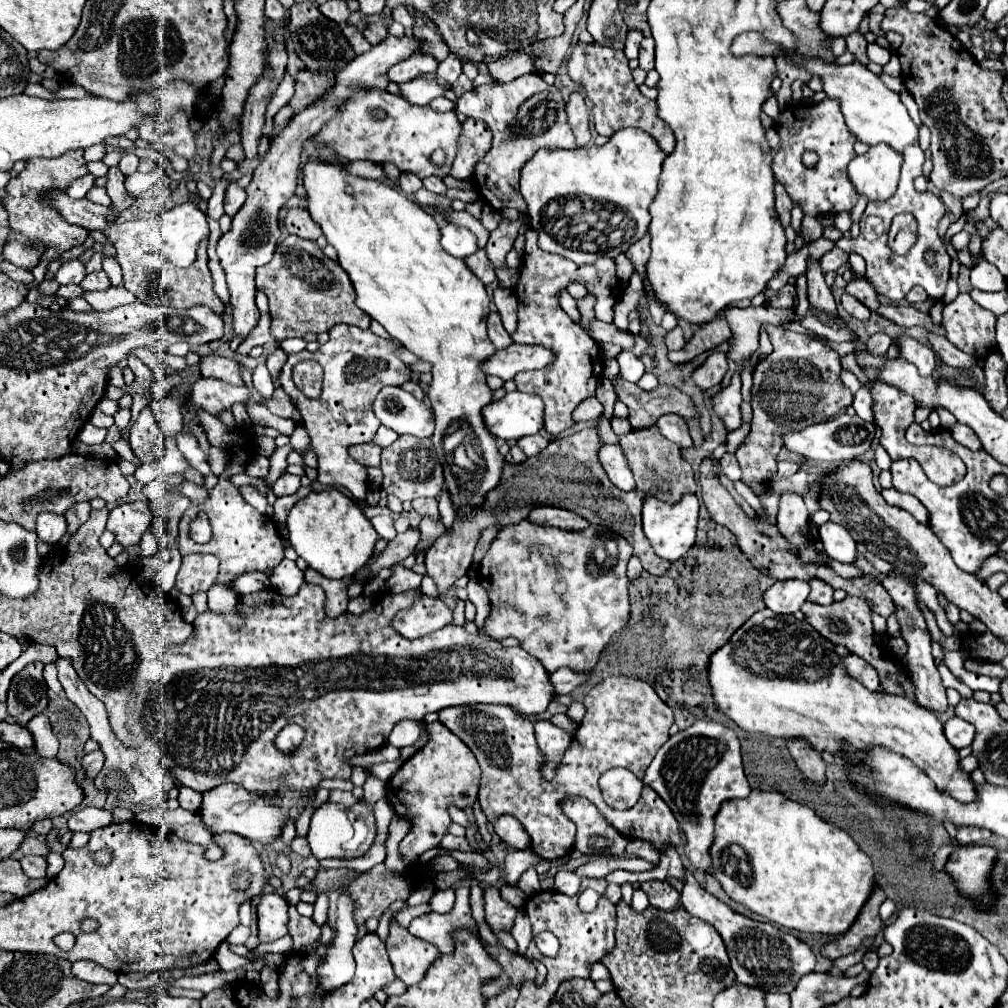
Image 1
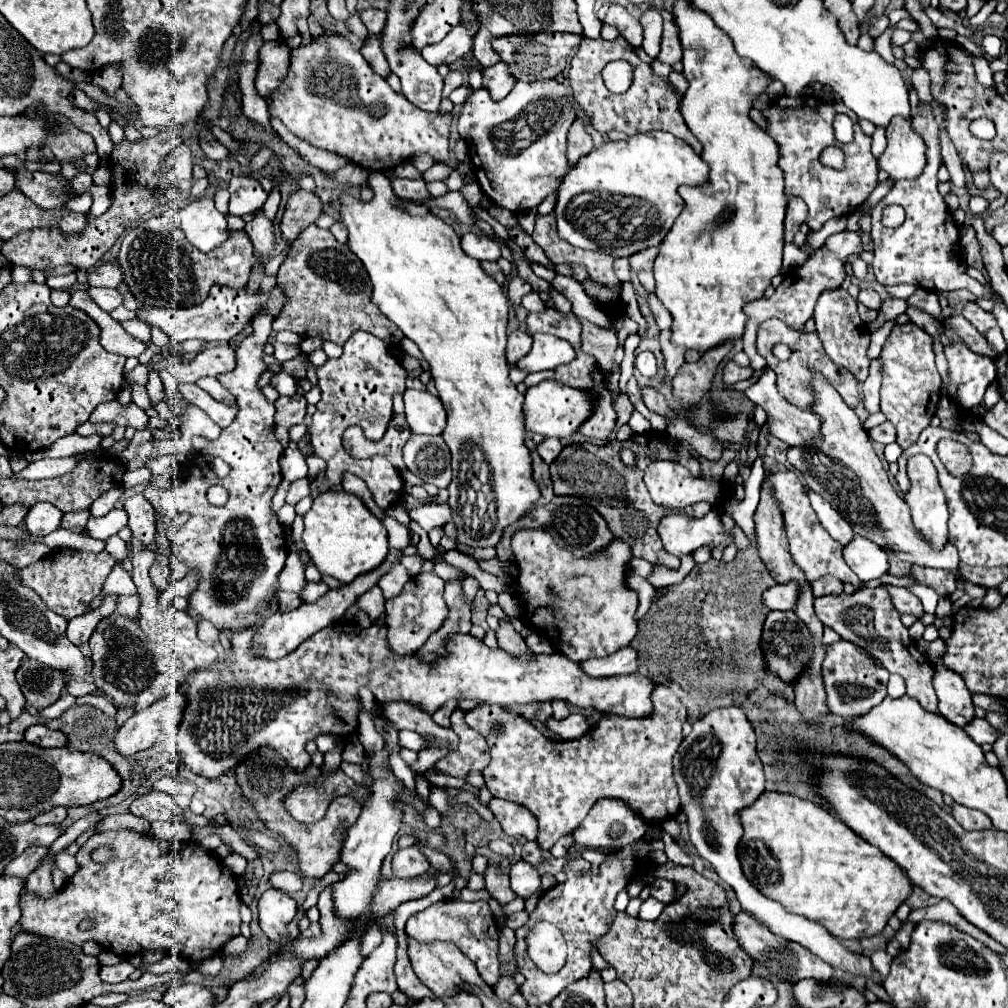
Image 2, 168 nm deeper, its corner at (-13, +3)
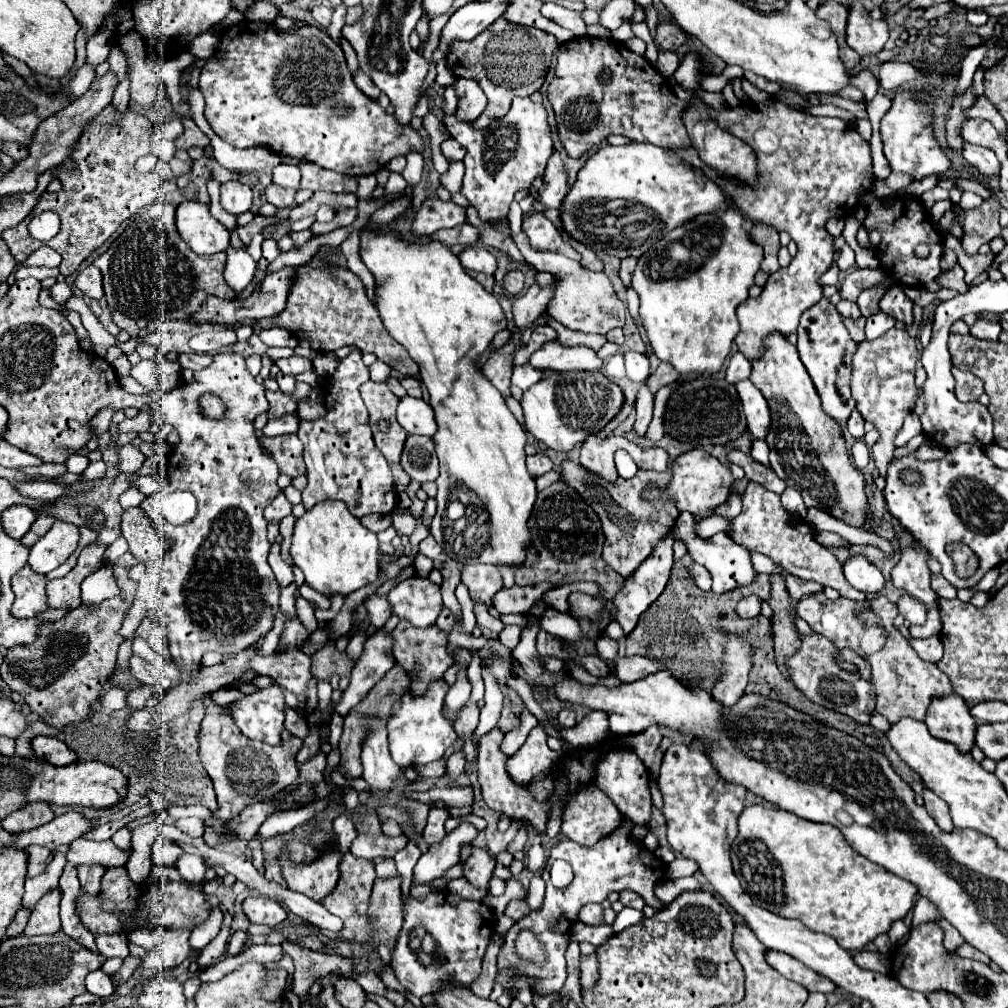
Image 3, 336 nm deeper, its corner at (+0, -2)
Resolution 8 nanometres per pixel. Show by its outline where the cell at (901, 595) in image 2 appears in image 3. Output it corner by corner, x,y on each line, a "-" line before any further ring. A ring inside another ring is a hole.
902,595
896,605
898,605
898,611
906,619
908,625
924,625
924,621
926,621
926,607
922,603
918,603
914,597

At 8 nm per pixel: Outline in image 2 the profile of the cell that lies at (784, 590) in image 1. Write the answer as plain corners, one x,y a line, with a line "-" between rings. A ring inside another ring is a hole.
795,582
775,584
773,588
769,588
761,594
761,602
769,610
793,610
797,596
799,596
799,588
795,586

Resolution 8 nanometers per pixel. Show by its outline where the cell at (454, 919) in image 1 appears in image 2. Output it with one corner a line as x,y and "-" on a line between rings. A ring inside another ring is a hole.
447,898
441,902
431,904
419,914
413,914
407,924
405,932
409,938
417,942
433,942
433,940
443,940
443,942
453,942
467,958
471,958
481,974
481,978
493,986
499,980
499,958
497,958
497,922
493,918
493,912
485,900
479,902
463,902
455,898

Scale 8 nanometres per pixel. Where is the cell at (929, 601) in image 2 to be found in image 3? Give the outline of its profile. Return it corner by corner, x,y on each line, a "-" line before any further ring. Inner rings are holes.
750,481
742,501
744,501
742,513
732,521
730,537
734,541
738,541
746,549
768,555
774,563
782,565
786,569
786,573
790,573
794,577
800,577
806,581
816,581
816,583
822,583
824,587
832,587
842,597
848,597
854,601
866,599
866,593
862,593
846,583
846,579
842,575
842,565
836,559
836,555
830,549
818,545
814,527
806,519
796,517
790,511
786,511
780,503
778,493
768,491
764,485

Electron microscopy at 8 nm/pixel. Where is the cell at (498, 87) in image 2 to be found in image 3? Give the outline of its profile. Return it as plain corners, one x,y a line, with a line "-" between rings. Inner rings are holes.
458,79
454,83
454,89
458,93
458,109
456,109
458,119
466,121
478,119
478,115
486,109
486,95
482,87
472,79

